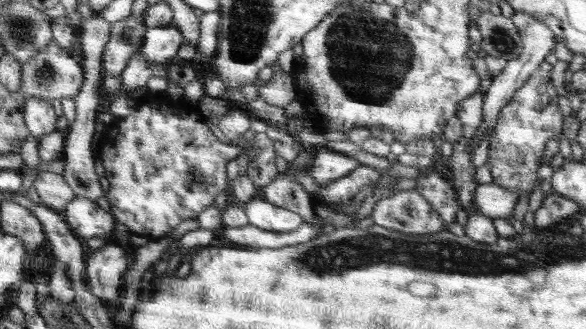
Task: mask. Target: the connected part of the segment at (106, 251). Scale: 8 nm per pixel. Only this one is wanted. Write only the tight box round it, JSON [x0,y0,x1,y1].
[86,240,128,301]

